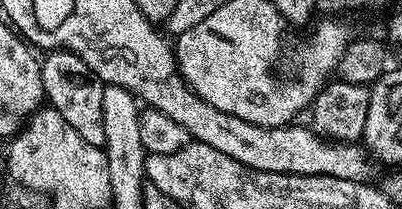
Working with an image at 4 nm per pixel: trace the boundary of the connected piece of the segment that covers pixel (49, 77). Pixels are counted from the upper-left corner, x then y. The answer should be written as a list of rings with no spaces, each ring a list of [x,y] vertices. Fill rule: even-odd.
[[[54,49],[47,55],[50,56],[46,60],[43,58],[40,63],[45,102],[54,107],[56,113],[60,113],[60,117],[64,117],[64,121],[68,121],[68,125],[72,125],[72,129],[76,129],[76,133],[80,133],[80,137],[88,141],[88,145],[102,147],[104,144],[102,80],[96,78],[88,69],[88,65],[84,65],[84,61],[80,61],[80,57],[76,57],[70,51]]]

